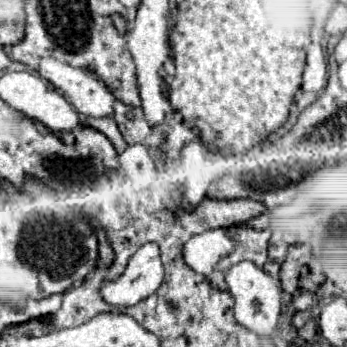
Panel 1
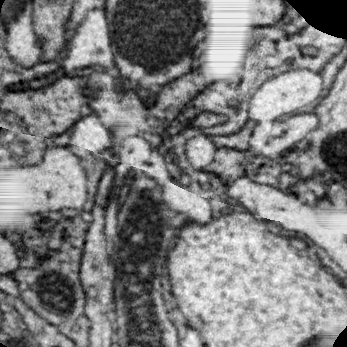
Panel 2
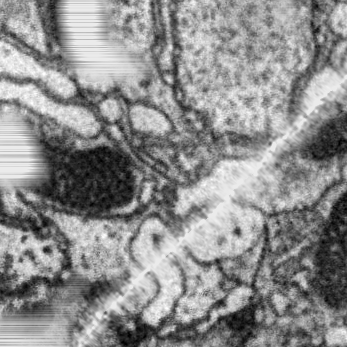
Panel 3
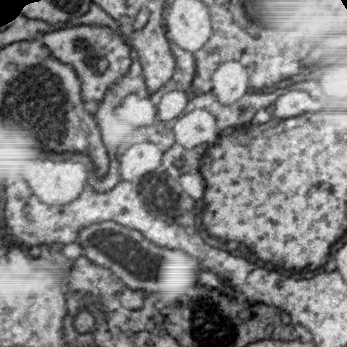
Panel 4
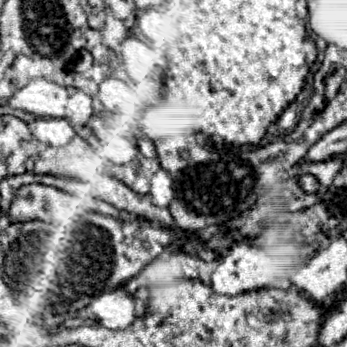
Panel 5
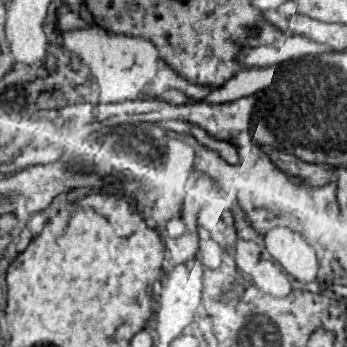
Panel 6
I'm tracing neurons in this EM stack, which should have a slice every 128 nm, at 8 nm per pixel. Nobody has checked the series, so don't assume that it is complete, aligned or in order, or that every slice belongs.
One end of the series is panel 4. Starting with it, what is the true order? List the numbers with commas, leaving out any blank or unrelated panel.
4, 5, 6, 2, 1, 3

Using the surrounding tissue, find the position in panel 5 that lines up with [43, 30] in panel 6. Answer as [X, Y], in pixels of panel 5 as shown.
[336, 278]

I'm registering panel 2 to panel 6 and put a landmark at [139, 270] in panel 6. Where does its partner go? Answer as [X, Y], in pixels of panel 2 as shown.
[251, 237]

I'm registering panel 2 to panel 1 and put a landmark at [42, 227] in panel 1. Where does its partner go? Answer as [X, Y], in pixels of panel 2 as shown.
[178, 21]

